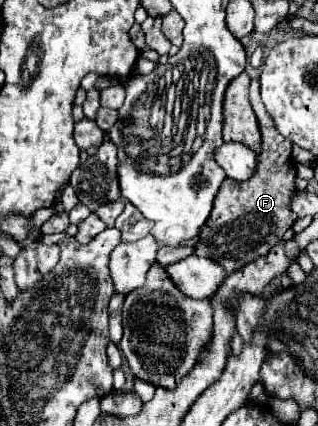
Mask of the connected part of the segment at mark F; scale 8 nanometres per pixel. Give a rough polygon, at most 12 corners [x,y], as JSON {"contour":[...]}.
{"contour":[[250,84],[262,134],[254,176],[224,180],[196,256],[226,274],[296,220],[292,142]]}

